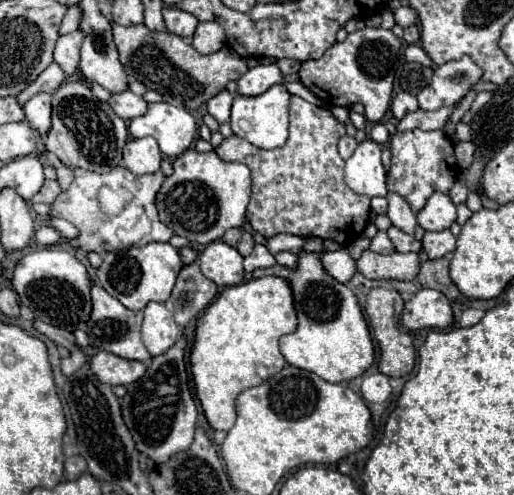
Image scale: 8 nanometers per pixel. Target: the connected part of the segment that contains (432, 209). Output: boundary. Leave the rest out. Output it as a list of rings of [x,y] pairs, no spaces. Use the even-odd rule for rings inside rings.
[[[443,192],[431,194],[425,208],[417,214],[419,226],[425,230],[447,230],[457,218],[457,208],[451,198]]]

